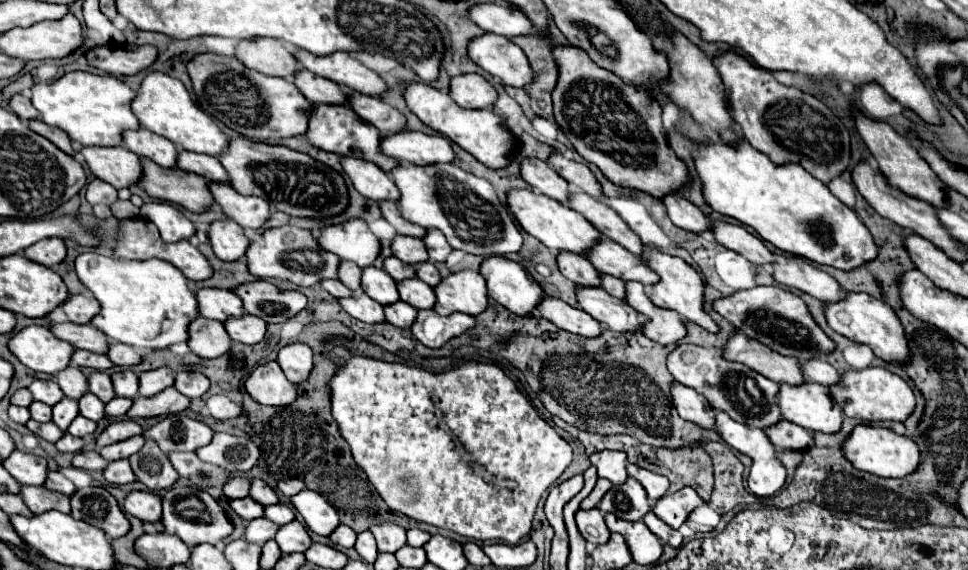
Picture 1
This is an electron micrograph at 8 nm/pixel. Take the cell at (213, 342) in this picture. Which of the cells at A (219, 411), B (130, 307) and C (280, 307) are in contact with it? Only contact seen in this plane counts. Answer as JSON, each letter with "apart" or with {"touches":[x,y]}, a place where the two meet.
{"A":"apart","B":{"touches":[188,328]},"C":"apart"}

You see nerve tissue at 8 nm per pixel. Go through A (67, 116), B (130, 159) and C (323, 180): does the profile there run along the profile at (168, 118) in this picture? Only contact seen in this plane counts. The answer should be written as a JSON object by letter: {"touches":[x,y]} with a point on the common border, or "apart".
{"A":{"touches":[133,111]},"B":"apart","C":{"touches":[225,149]}}

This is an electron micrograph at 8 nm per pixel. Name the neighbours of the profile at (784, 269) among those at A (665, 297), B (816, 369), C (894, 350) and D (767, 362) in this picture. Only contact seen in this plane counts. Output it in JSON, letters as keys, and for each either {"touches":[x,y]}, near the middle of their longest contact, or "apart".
{"A":"apart","B":"apart","C":{"touches":[837,301]},"D":"apart"}

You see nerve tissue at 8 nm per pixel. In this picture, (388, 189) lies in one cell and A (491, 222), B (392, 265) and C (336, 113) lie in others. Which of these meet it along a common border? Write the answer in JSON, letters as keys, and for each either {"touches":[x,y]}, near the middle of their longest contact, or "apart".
{"A":{"touches":[395,186]},"B":"apart","C":{"touches":[369,162]}}

